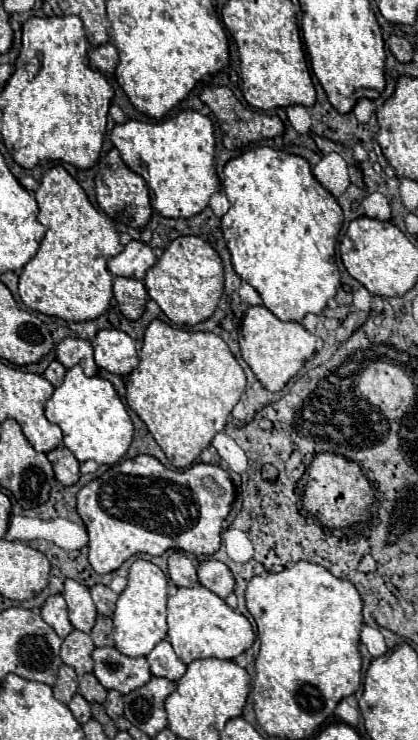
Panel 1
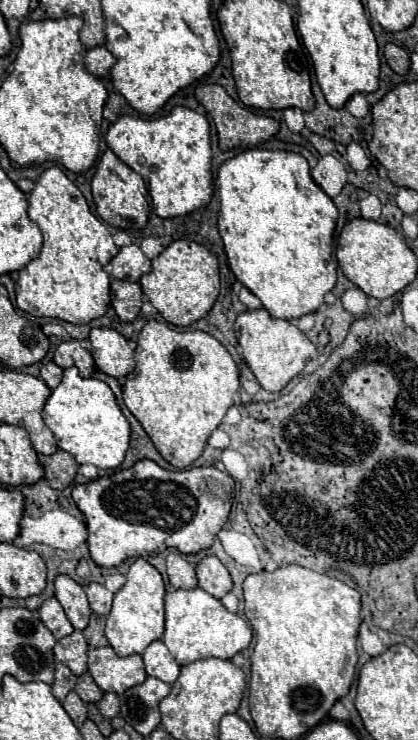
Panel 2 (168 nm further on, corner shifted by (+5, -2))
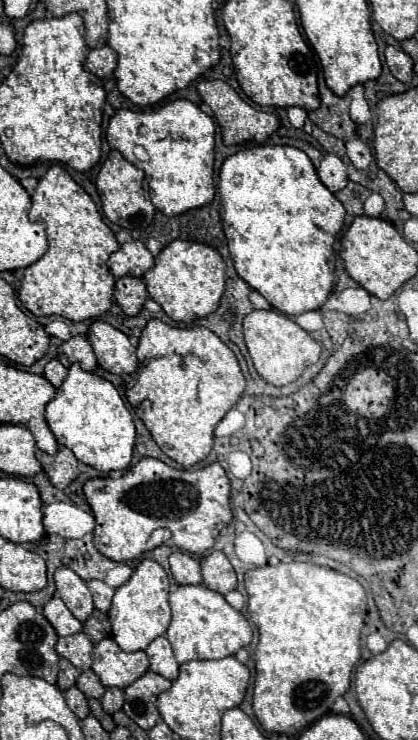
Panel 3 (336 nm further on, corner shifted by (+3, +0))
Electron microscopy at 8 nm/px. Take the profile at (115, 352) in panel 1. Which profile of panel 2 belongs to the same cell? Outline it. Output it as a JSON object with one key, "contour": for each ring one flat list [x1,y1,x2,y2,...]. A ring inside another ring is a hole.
{"contour":[[93,328,89,334,91,354,97,370,123,378,135,368,135,358,128,340,125,340,117,330,111,328]]}

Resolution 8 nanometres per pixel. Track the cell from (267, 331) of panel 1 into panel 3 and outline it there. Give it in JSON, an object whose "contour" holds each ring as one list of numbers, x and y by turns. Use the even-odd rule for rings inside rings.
{"contour":[[253,310,243,320,243,334,257,374,273,386,287,386,297,380,309,364,321,356,321,346,289,316,275,310]]}

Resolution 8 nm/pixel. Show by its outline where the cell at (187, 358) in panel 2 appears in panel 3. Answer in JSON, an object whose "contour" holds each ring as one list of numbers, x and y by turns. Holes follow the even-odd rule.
{"contour":[[157,318,149,320,147,326,143,328,143,334,141,334,141,338,139,338,139,346,137,346,137,358,139,358,139,365,135,372,132,374,120,375,123,377,129,376,131,378,131,382,129,382,127,388,125,388,125,396,127,396,129,404,133,406,133,410,137,412,137,416,139,416,139,418,143,420,143,424,147,426,147,430,151,432,151,436,155,438,157,446,159,446,169,458,173,458,177,464,181,464,183,468,191,468,193,464,197,464,197,462,201,462,203,458,209,456,209,452,211,452,211,444,213,444,213,430,215,430,217,422,219,422,219,420,221,420,221,418,223,418,223,416,237,404,237,400,241,398,241,394,243,394,243,390,245,390,245,378,243,378,243,374,241,374,239,362,237,362,235,354,231,352,231,348,225,346,225,344,219,340,219,336,215,336,209,328,203,328,203,326,177,328,177,326,169,326,169,324,165,324,165,322,157,320]]}

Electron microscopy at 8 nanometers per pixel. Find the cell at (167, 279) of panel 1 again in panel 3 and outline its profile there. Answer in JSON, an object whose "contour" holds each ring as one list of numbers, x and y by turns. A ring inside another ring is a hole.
{"contour":[[173,240,155,258,155,266,143,274,149,296,175,322,193,322,217,310,225,288,225,262,221,254,201,242]]}

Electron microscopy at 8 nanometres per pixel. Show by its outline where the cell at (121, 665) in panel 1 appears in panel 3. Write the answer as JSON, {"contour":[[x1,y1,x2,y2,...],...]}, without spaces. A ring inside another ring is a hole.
{"contour":[[105,638,99,644,95,644,91,658,93,658,91,668,99,676,99,680,105,688,115,686,115,688,125,690,131,682,135,682,139,676,143,676,149,670,149,660,147,660,145,652,123,652,113,638]]}

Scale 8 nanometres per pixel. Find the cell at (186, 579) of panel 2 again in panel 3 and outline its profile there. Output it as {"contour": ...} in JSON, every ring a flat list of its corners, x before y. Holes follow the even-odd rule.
{"contour":[[173,552,169,556,171,574,177,584,203,584,199,560,185,552]]}

